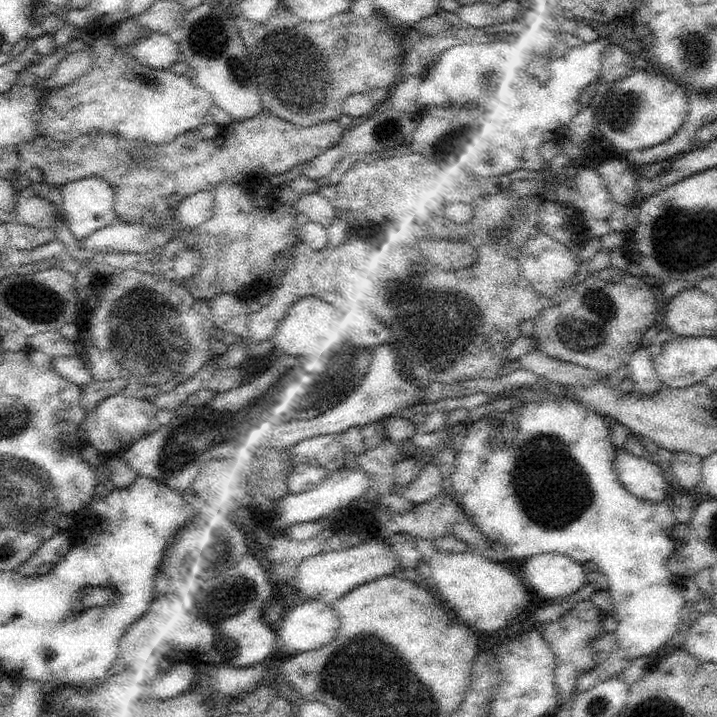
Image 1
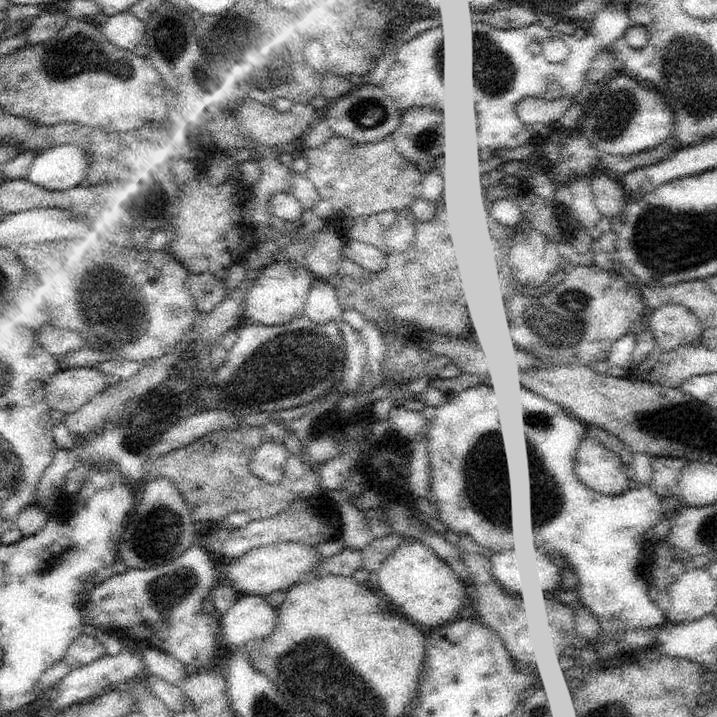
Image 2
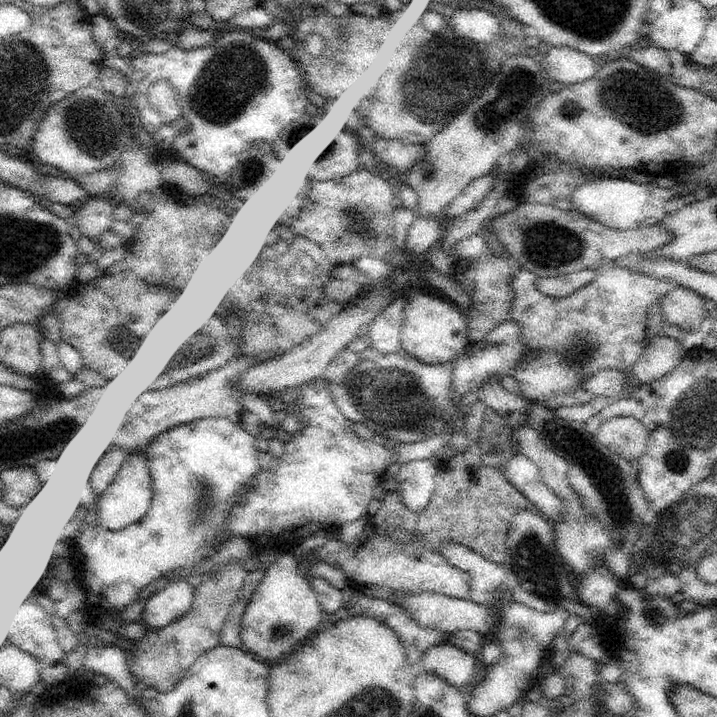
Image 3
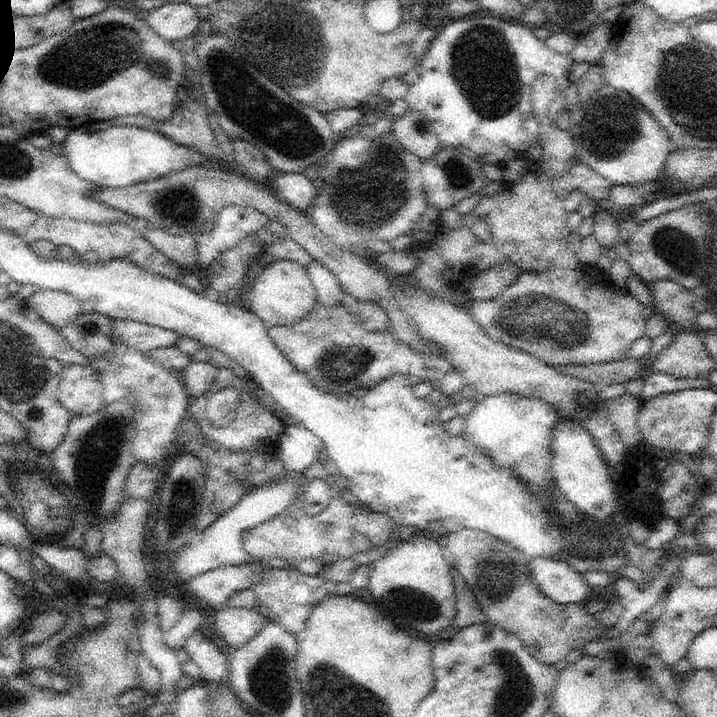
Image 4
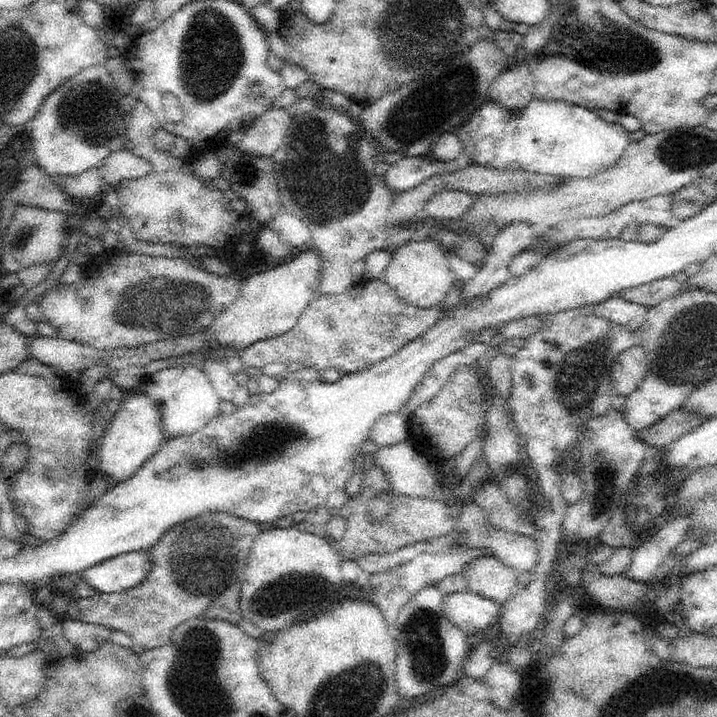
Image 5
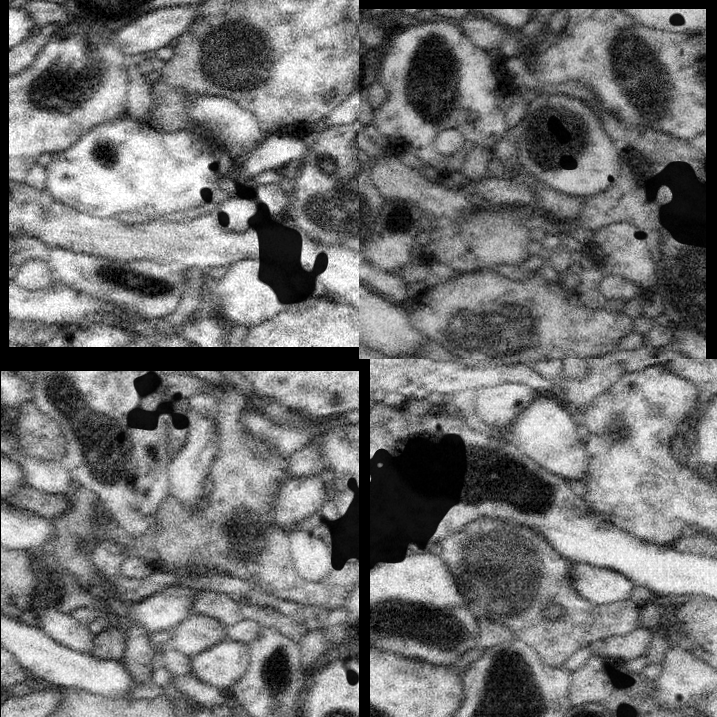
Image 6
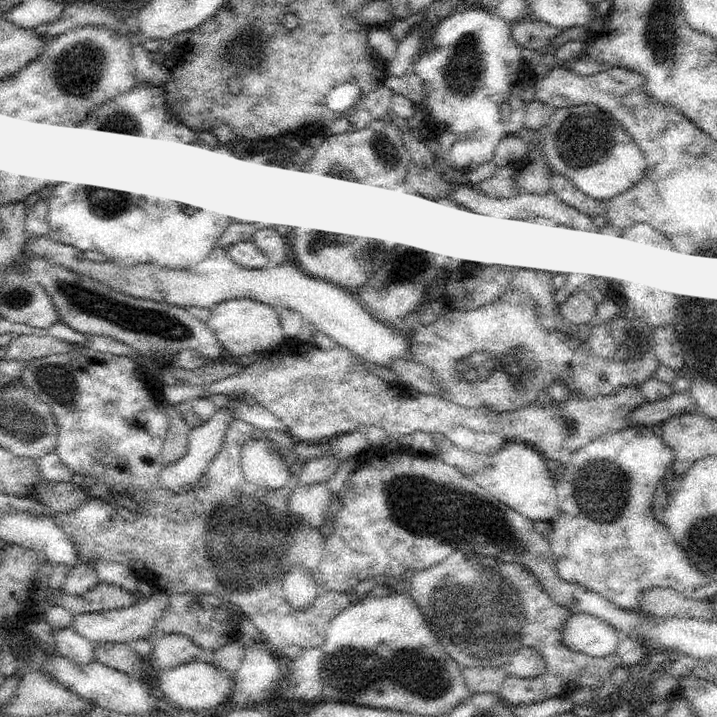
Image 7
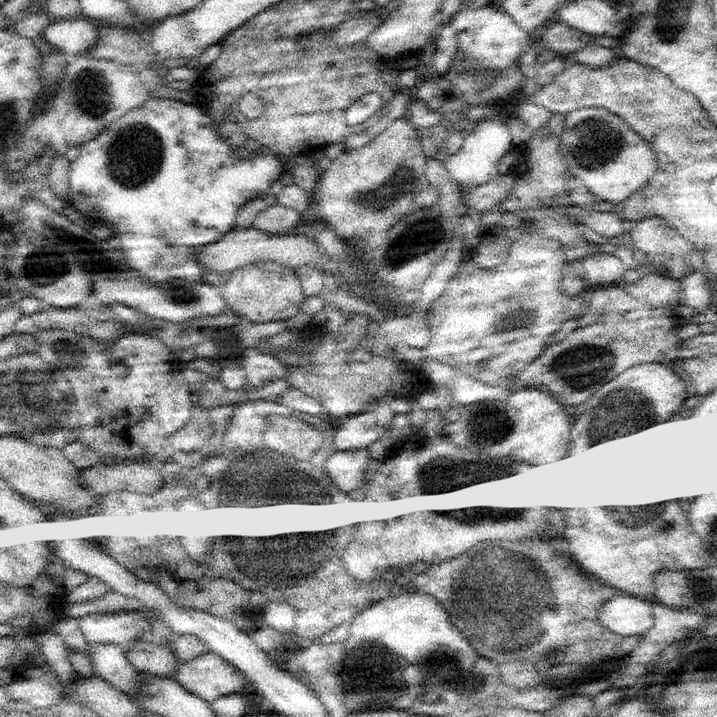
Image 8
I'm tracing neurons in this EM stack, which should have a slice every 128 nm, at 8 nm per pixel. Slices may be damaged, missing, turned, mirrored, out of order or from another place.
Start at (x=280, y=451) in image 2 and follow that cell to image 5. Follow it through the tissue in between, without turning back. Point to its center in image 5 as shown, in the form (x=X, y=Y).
(x=390, y=430)

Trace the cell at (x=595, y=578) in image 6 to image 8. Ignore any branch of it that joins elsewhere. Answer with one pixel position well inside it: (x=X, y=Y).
(x=628, y=617)

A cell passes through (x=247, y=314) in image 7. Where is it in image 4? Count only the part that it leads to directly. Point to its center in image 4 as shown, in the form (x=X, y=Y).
(x=283, y=296)

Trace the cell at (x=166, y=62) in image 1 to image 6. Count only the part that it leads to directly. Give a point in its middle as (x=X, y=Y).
(x=152, y=32)

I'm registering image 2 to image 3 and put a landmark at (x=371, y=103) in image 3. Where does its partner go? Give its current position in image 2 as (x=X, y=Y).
(x=324, y=69)

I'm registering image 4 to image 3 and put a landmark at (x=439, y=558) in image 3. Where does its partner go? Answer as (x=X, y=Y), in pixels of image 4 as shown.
(x=266, y=522)

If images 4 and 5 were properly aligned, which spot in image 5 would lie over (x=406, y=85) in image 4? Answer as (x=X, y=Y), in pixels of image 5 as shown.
(x=292, y=72)

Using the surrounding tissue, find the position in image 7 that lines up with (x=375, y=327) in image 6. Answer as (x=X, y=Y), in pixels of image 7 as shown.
(x=388, y=359)

